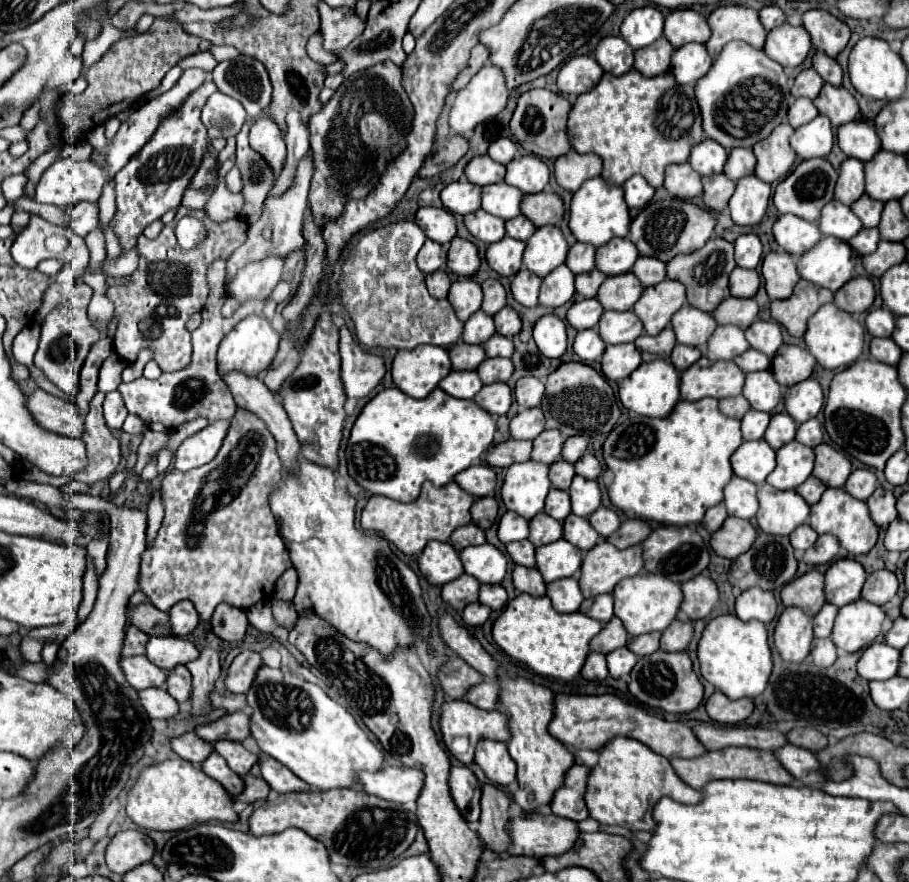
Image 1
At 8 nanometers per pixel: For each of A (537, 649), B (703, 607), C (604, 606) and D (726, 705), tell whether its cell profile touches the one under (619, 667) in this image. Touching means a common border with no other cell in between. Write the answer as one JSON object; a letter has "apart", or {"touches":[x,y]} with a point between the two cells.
{"A":"apart","B":"apart","C":"apart","D":"apart"}

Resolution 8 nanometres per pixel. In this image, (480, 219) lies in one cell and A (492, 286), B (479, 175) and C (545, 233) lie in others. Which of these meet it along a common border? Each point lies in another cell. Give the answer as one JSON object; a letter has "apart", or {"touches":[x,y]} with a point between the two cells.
{"A":"apart","B":"apart","C":"apart"}

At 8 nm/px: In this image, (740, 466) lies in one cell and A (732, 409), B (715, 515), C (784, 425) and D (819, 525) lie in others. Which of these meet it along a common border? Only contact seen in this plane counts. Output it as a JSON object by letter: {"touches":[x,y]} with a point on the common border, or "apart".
{"A":"apart","B":"apart","C":{"touches":[769,444]},"D":"apart"}

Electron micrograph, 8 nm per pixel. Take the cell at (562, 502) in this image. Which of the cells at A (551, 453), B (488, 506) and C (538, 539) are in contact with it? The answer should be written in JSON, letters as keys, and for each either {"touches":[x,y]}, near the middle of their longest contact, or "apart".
{"A":"apart","B":"apart","C":{"touches":[552,517]}}

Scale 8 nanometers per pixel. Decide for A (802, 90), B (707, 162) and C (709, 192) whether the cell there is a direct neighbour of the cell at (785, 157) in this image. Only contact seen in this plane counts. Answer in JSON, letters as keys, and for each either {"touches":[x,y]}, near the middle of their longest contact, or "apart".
{"A":"apart","B":"apart","C":"apart"}

